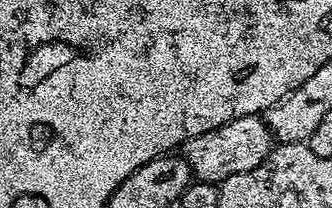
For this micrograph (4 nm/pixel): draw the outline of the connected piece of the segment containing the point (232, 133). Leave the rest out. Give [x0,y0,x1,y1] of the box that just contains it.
[181,115,272,184]

